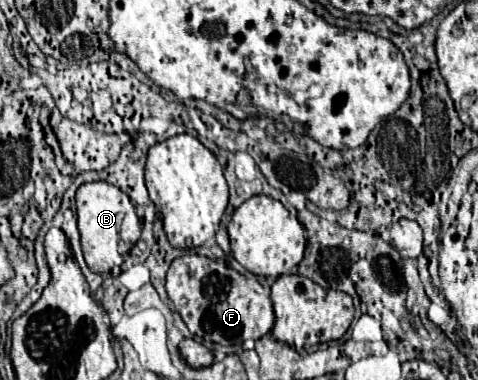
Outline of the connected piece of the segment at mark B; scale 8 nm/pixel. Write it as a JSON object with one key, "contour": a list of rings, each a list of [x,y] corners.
{"contour":[[[108,182],[82,184],[76,192],[78,206],[78,230],[82,236],[82,252],[88,268],[98,274],[106,274],[116,266],[122,266],[130,248],[140,238],[142,222],[136,214],[130,198],[116,186]]]}

